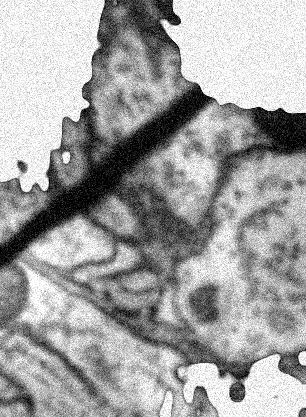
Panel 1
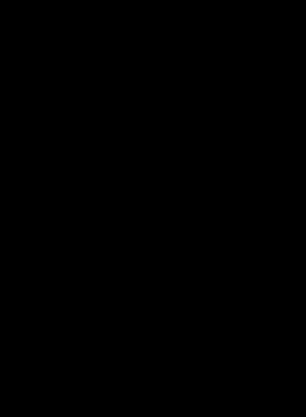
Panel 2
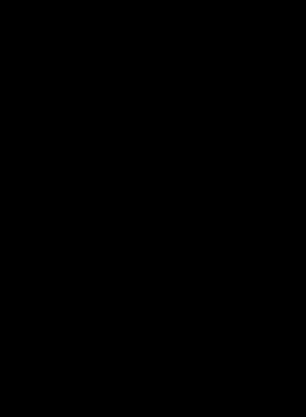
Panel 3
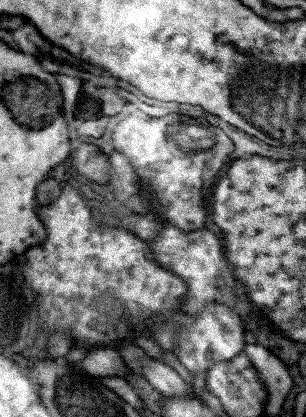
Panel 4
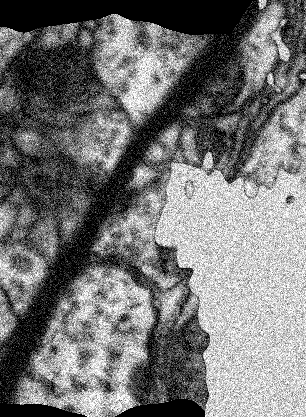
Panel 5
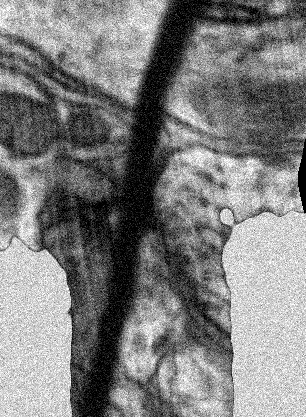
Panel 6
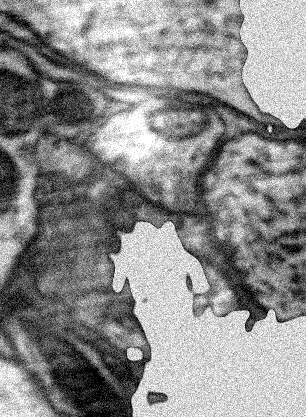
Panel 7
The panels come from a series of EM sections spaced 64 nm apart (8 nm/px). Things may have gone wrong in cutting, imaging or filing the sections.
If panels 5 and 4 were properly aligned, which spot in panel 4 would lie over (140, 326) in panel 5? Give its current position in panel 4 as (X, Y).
(270, 168)

